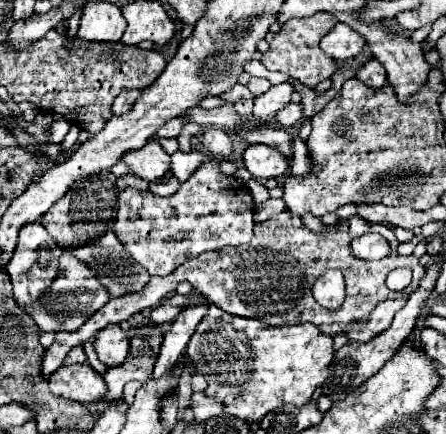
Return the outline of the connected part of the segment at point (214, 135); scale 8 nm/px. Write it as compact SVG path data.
M205 127L203 135L199 135L199 139L201 139L203 147L207 147L211 153L217 153L223 157L231 157L231 153L233 153L229 133L219 127Z

